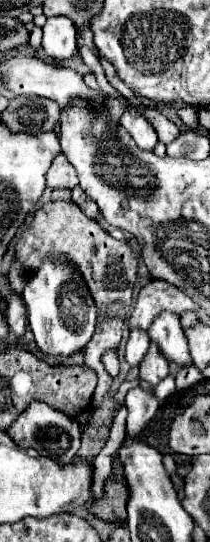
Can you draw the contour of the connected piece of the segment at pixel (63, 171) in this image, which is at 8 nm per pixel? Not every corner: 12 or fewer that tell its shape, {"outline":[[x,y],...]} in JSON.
{"outline":[[64,154],[46,173],[50,188],[74,188],[78,176]]}

